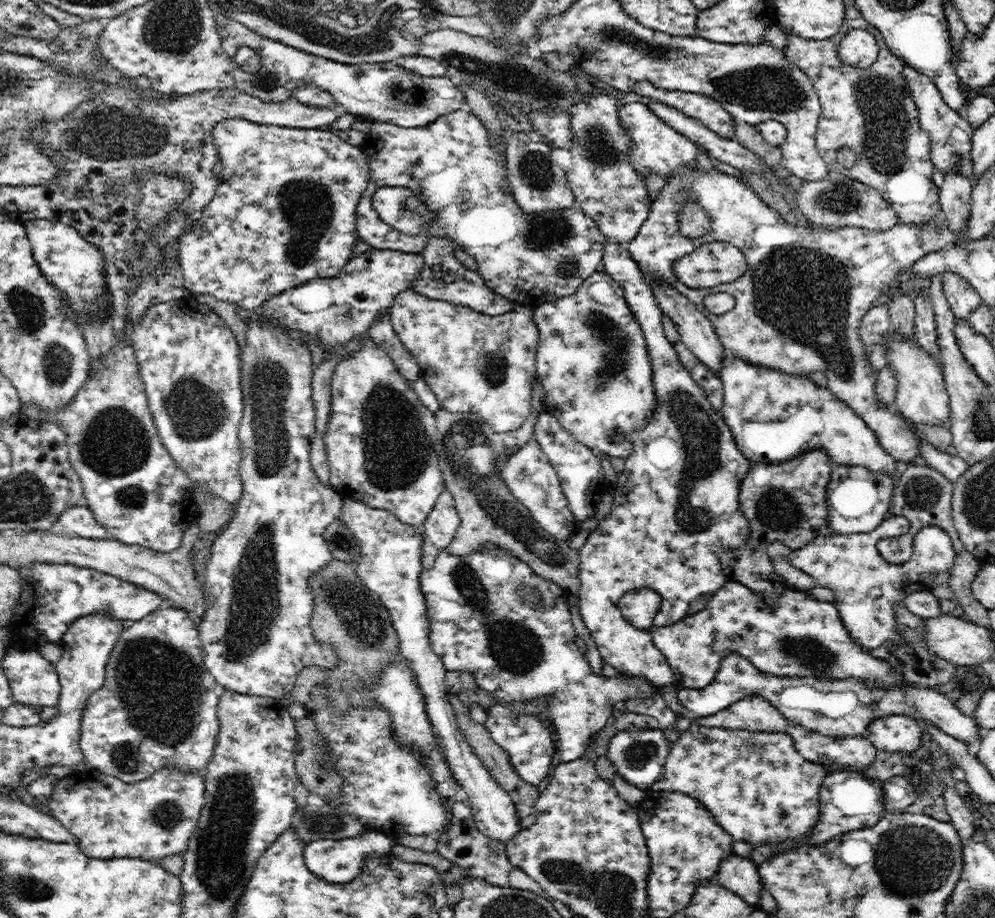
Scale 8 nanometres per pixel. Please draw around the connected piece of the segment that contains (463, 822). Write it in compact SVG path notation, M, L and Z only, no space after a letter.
M462 788L454 796L451 814L452 826L448 828L448 832L436 835L437 851L448 860L462 867L466 877L476 877L499 887L508 885L509 874L513 868L510 859L508 859L508 853L506 853L507 842L486 837L480 832L476 827L476 821L473 819L474 815L468 796Z

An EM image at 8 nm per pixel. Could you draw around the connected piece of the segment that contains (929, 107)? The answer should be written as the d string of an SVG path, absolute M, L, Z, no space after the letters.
M906 66L904 77L906 77L907 88L912 92L916 107L918 107L918 123L930 135L930 158L934 168L938 168L942 176L947 172L956 171L972 180L973 183L976 182L971 157L971 138L975 130L971 124L966 119L962 119L958 111L950 108L944 102L934 82L924 73L911 66Z

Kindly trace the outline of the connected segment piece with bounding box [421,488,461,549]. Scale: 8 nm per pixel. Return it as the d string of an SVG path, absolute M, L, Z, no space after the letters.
M445 488L422 524L423 538L439 549L445 549L454 538L460 523L452 493Z

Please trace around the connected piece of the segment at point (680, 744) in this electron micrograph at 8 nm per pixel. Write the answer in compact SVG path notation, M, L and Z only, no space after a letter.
M693 720L691 725L679 734L678 740L670 744L669 754L666 757L666 763L660 776L660 780L656 782L651 789L653 791L678 791L700 800L700 803L706 806L706 809L714 815L717 824L720 824L727 834L733 837L733 841L744 841L752 845L755 844L782 844L783 842L790 842L790 840L808 840L810 832L814 832L814 826L818 824L817 820L820 814L820 788L822 782L828 774L832 771L826 771L824 766L820 763L810 763L809 760L804 760L798 754L794 746L794 739L790 738L784 732L774 731L750 731L742 728L718 728L718 727L703 727L697 720Z

